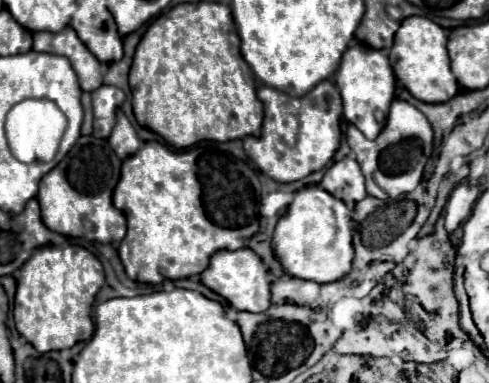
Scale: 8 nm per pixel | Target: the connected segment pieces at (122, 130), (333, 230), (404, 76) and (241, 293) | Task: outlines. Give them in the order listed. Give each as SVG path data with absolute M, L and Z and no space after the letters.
M118 111L118 119L116 119L116 125L114 125L108 141L110 141L110 147L114 147L114 153L120 159L134 155L142 145L134 127L132 127L132 123L126 119L126 115L122 111Z
M318 185L304 187L296 191L288 211L276 223L272 243L274 255L288 275L316 283L334 283L352 269L354 247L350 209Z
M408 17L400 23L396 31L394 45L388 53L390 65L396 79L420 101L424 103L444 103L458 93L458 83L450 71L450 57L447 44L452 29L436 25L426 17Z
M238 249L238 251L218 251L212 255L208 269L200 275L202 283L224 297L232 307L238 311L252 311L262 313L270 307L270 283L268 283L268 269L262 259L252 249Z

